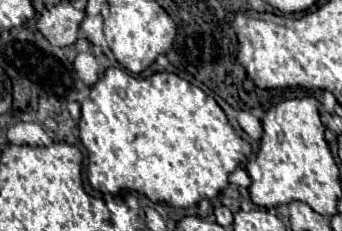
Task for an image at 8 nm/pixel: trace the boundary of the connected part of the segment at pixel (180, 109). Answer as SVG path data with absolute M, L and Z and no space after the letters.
M109 67L89 97L81 103L79 137L89 155L87 177L95 191L117 194L136 191L153 203L169 207L189 207L201 199L213 199L229 185L229 175L251 153L247 141L235 135L223 109L217 101L205 95L199 87L177 77L175 73L153 73L147 79L135 79L125 69Z

